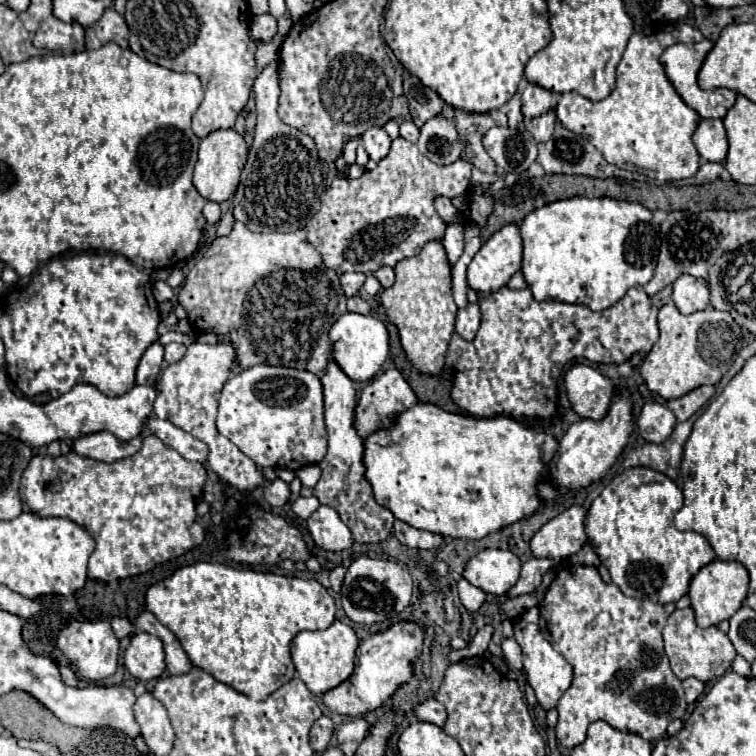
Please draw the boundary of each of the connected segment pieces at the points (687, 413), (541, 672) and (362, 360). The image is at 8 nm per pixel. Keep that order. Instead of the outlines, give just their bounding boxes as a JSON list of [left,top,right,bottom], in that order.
[[667,386,715,422],[515,608,573,710],[329,312,389,382]]

